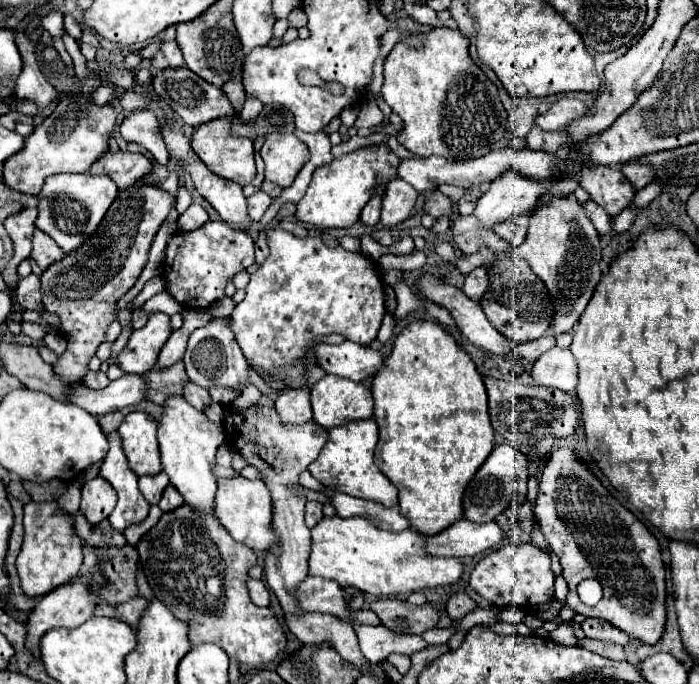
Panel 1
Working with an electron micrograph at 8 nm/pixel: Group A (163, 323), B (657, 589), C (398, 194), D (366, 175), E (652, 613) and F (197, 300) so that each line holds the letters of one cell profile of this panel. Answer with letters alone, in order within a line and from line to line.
A
B E
C
D
F

